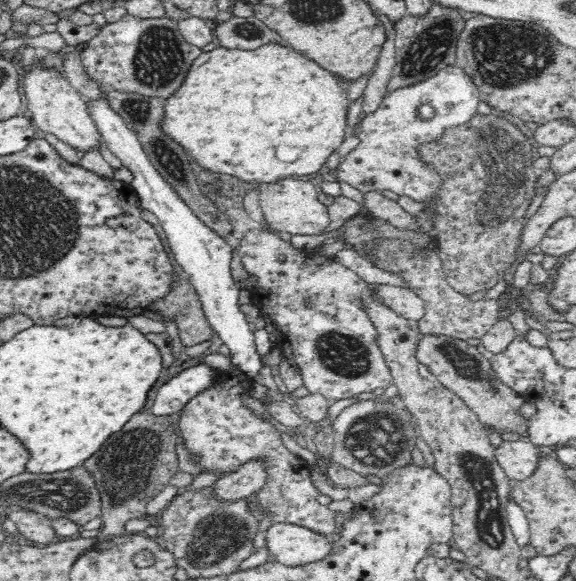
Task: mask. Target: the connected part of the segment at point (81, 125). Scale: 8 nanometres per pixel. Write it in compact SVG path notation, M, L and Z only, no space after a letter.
M33 63L30 71L25 72L21 81L25 91L28 111L31 111L32 123L39 131L47 135L55 135L67 143L69 147L89 153L101 149L101 134L98 132L93 120L90 119L86 102L83 96L70 84L70 81L54 69L42 69L37 63Z

